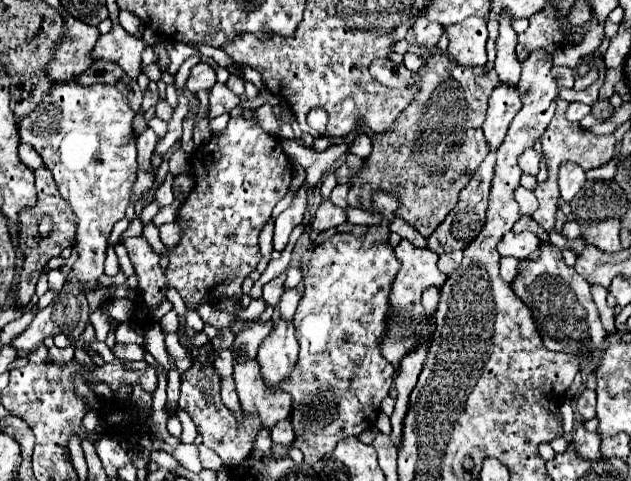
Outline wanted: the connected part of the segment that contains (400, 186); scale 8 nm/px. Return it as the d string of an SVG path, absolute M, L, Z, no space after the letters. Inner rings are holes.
M432 56L418 72L393 66L389 59L376 58L370 64L370 74L384 86L416 86L418 92L400 118L396 118L392 130L372 134L372 152L360 170L350 170L342 164L334 172L336 182L350 184L348 204L354 208L370 206L374 190L390 190L390 194L396 194L402 202L396 214L428 238L456 206L460 190L470 182L490 152L482 124L488 110L488 96L498 84L498 74L486 68L460 66L452 60L444 60L444 56Z

